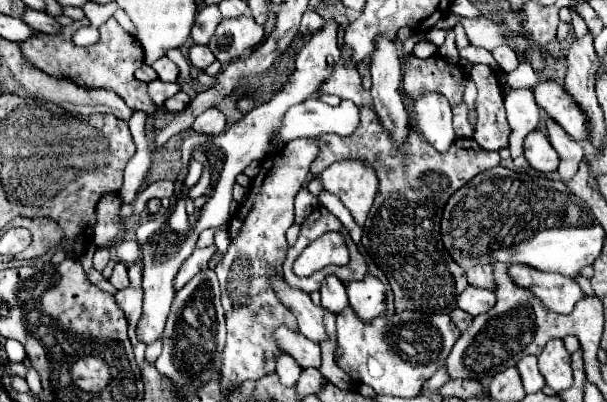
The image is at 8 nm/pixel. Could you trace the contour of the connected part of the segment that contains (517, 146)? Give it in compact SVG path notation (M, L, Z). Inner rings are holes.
M511 89L505 95L505 111L507 111L507 121L511 125L509 151L511 157L515 159L523 153L523 139L539 125L541 115L535 97L531 95L531 89Z

